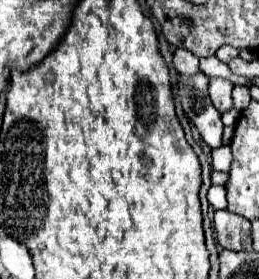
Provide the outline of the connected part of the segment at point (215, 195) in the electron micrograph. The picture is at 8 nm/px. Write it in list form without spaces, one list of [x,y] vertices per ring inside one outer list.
[[[211,186],[207,192],[209,204],[219,210],[219,208],[227,208],[227,196],[225,196],[225,186]]]

